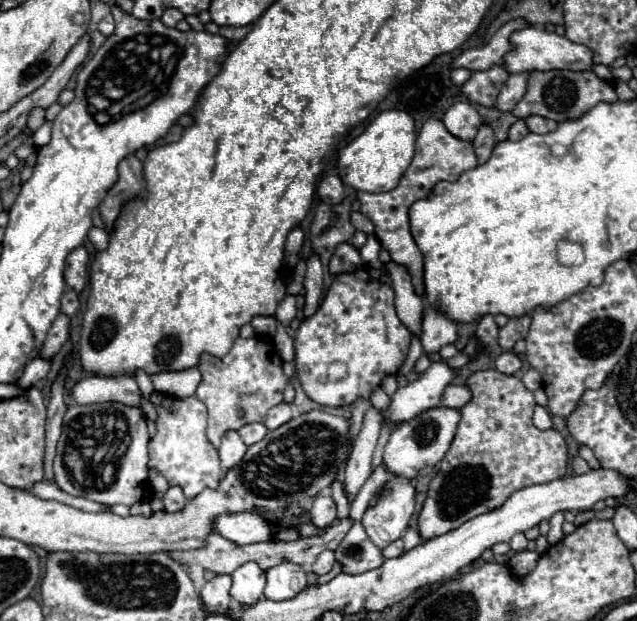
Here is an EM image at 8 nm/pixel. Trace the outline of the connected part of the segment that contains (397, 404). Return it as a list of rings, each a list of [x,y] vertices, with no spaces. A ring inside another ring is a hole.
[[[433,363],[417,381],[395,391],[389,409],[383,411],[385,419],[391,419],[393,423],[405,423],[431,407],[439,407],[443,389],[453,381],[453,377],[455,371],[445,363]]]

